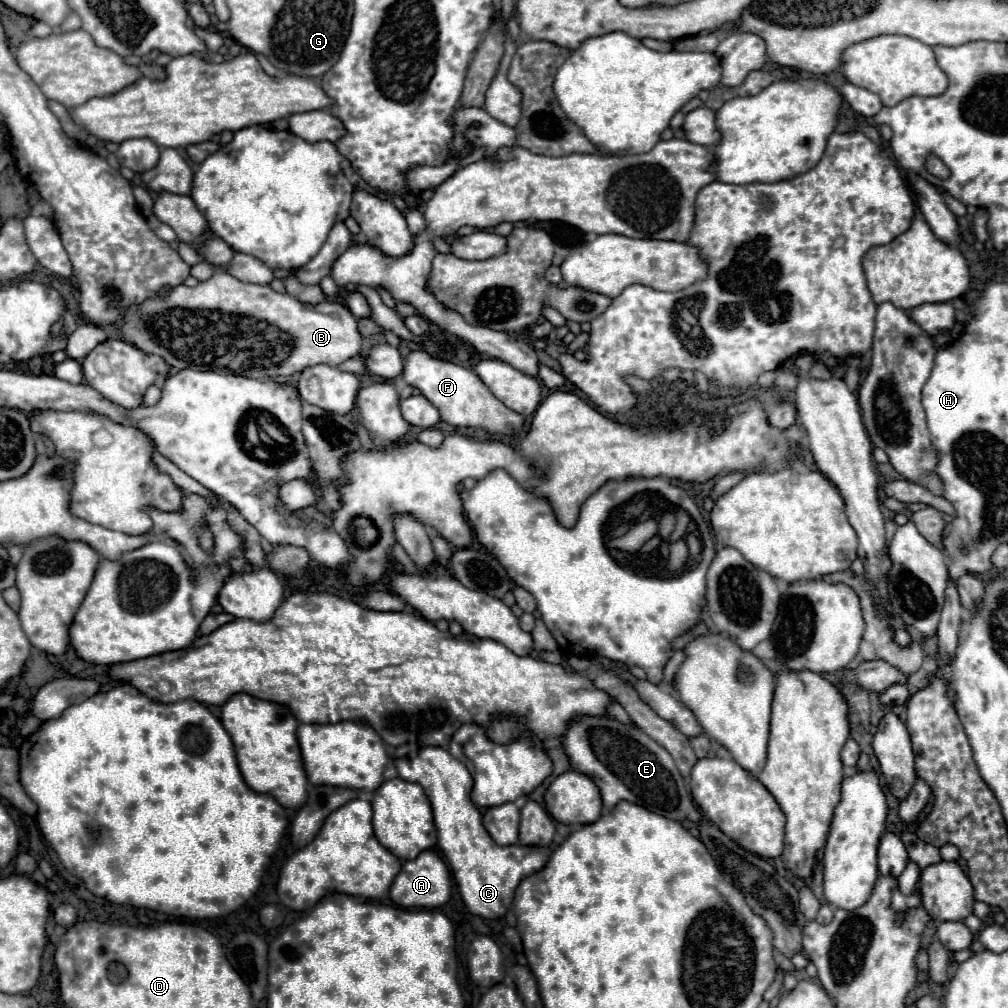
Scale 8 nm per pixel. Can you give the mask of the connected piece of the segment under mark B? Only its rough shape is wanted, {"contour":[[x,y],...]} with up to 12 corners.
{"contour":[[216,272],[118,332],[176,370],[256,380],[362,344],[340,302]]}

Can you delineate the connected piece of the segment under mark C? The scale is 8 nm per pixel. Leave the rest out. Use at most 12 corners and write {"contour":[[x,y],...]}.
{"contour":[[446,748],[396,758],[424,786],[438,846],[472,914],[504,916],[549,847],[496,844]]}

